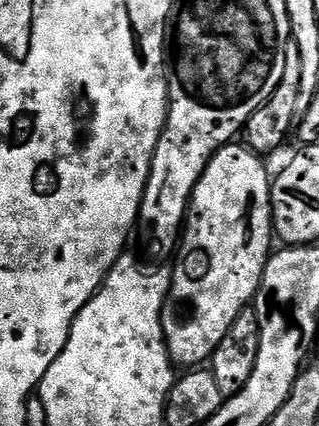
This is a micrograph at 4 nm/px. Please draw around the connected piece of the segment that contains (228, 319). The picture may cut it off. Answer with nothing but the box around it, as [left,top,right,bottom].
[161,145,275,369]

